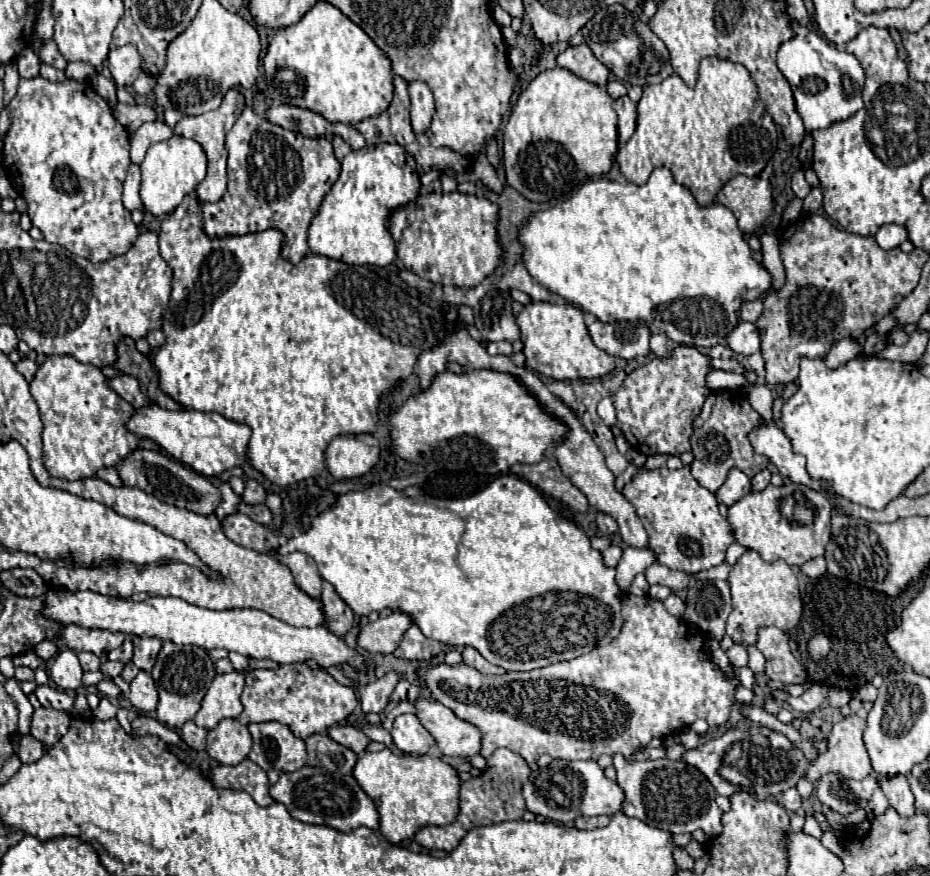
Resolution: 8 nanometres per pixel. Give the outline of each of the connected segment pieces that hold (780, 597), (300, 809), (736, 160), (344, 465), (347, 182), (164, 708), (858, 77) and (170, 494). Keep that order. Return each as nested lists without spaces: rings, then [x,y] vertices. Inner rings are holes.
[[[747,549],[729,573],[733,611],[727,619],[727,635],[735,643],[753,645],[757,639],[757,629],[765,625],[775,625],[783,631],[793,629],[803,613],[797,577],[787,563],[765,563],[757,551]]]
[[[301,767],[295,773],[281,773],[279,781],[271,785],[271,797],[283,803],[293,819],[313,825],[327,825],[337,831],[353,831],[357,827],[379,827],[379,815],[373,801],[365,795],[353,775],[329,773],[321,767]]]
[[[715,57],[701,61],[697,85],[693,89],[689,89],[677,75],[671,75],[657,85],[643,87],[637,112],[637,129],[615,157],[621,173],[627,177],[627,181],[643,185],[655,167],[669,167],[675,181],[685,185],[701,207],[713,205],[715,195],[735,175],[759,175],[771,159],[771,145],[777,145],[777,127],[771,115],[765,111],[765,103],[761,101],[749,71],[739,63],[721,61]]]
[[[339,435],[325,449],[327,469],[335,479],[365,475],[379,461],[379,443],[373,435]]]
[[[379,143],[351,151],[341,161],[341,175],[309,225],[307,243],[311,253],[347,265],[389,265],[395,259],[395,243],[387,231],[387,219],[395,207],[417,199],[419,187],[415,163],[401,145]]]
[[[163,643],[159,657],[153,667],[153,679],[159,691],[159,705],[157,705],[157,721],[167,725],[169,729],[181,729],[185,721],[191,721],[201,707],[201,699],[217,675],[211,657],[201,647],[177,647],[177,643]]]
[[[791,19],[791,27],[795,35],[781,43],[777,51],[777,67],[793,89],[795,109],[805,125],[805,139],[799,147],[799,161],[807,167],[813,155],[813,131],[827,129],[833,123],[851,119],[863,107],[861,89],[865,83],[865,73],[861,63],[851,53],[831,47],[809,25],[801,25],[799,21]]]
[[[135,449],[131,455],[127,455],[123,461],[119,461],[115,469],[125,485],[139,487],[145,493],[155,495],[159,501],[189,509],[199,515],[211,515],[219,503],[219,497],[221,497],[219,489],[213,483],[209,483],[203,475],[195,473],[191,467],[185,467],[183,463],[179,463],[173,457],[159,453],[159,451]]]

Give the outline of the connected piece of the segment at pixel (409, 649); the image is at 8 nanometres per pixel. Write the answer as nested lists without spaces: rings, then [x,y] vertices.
[[[411,625],[411,627],[405,631],[405,635],[403,635],[403,639],[401,639],[397,651],[393,651],[393,655],[395,655],[397,659],[405,659],[405,661],[429,663],[429,661],[433,661],[433,659],[437,659],[437,657],[441,655],[441,647],[443,647],[443,645],[441,645],[439,641],[427,639],[427,637],[419,631],[417,625]]]

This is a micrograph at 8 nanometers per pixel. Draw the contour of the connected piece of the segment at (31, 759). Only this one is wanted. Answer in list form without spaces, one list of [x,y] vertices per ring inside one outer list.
[[[23,735],[21,737],[19,751],[17,751],[21,763],[35,763],[37,759],[41,759],[43,753],[45,753],[45,749],[43,749],[43,745],[37,739],[33,739],[31,735]]]

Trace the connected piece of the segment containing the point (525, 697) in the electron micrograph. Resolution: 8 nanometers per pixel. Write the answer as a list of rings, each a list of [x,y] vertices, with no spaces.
[[[625,595],[621,599],[621,615],[625,615],[625,623],[617,639],[571,661],[553,663],[527,673],[503,673],[489,677],[465,663],[457,667],[437,663],[421,667],[419,673],[425,677],[433,699],[481,731],[483,739],[479,753],[485,759],[489,759],[489,755],[493,755],[499,747],[519,753],[527,763],[537,761],[543,753],[563,761],[595,761],[603,753],[623,753],[631,759],[631,755],[637,749],[645,749],[653,737],[663,739],[675,735],[689,727],[695,719],[705,719],[711,727],[725,725],[735,703],[735,685],[739,681],[735,677],[725,679],[723,671],[707,659],[703,651],[703,635],[683,623],[683,619],[667,613],[663,603],[651,597]]]

